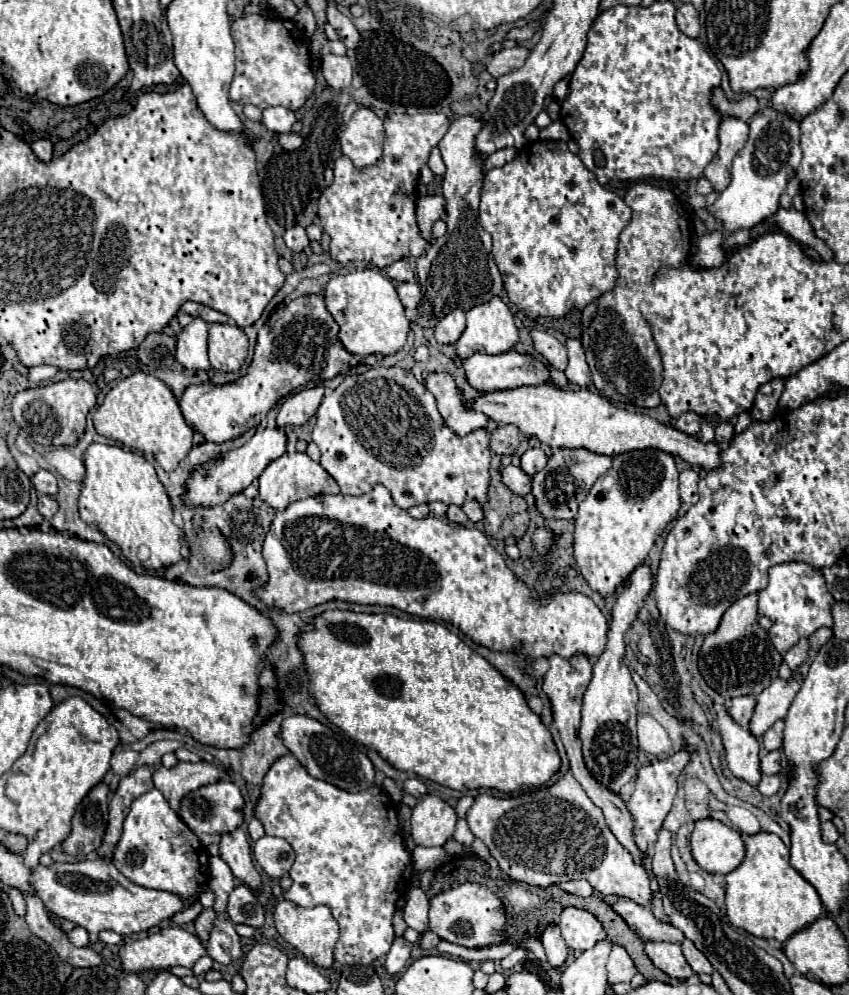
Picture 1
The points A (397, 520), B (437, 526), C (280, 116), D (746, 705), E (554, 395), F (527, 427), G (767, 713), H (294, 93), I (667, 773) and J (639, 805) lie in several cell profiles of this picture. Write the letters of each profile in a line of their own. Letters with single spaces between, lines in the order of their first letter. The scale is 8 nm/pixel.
A B
C
D
E F
G
H
I J

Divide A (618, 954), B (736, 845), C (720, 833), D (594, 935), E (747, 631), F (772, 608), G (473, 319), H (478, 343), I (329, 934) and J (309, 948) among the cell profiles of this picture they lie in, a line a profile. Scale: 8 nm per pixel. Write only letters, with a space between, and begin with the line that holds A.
A
B C
D
E
F
G H
I J

